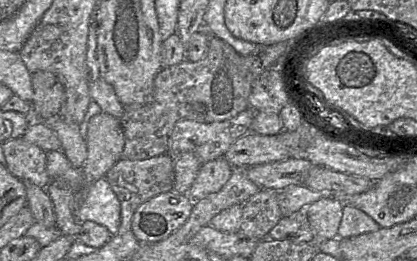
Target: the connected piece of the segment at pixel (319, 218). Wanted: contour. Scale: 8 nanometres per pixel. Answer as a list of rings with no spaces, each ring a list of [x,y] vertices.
[[[323,197],[305,208],[304,213],[316,238],[336,238],[343,207],[344,204],[332,197]]]

